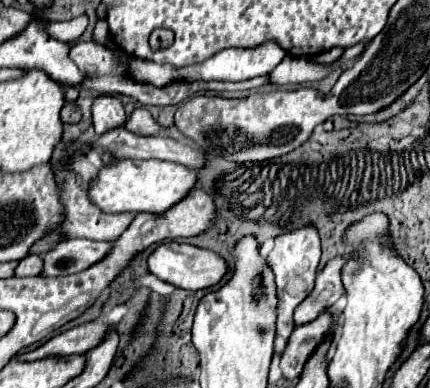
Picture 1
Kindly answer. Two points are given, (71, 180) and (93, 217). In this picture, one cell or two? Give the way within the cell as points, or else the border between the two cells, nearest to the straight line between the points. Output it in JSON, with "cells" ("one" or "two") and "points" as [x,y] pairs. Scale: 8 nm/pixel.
{"cells":"one","points":[[91,211]]}

